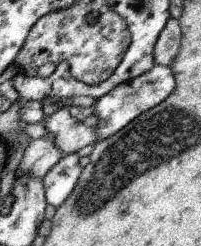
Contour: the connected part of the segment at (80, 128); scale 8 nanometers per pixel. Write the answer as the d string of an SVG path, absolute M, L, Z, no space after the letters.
M61 109L44 116L43 125L54 136L53 143L63 155L77 153L80 148L95 144L97 132L95 127L85 126L70 115L69 109Z

